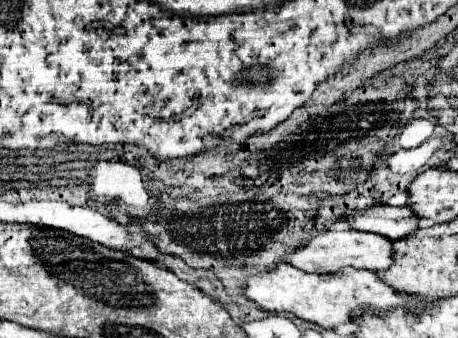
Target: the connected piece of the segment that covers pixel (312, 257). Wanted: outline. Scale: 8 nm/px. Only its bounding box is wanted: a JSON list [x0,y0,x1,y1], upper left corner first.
[283,232,391,274]

